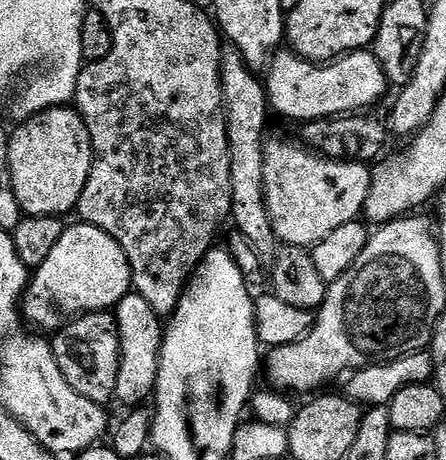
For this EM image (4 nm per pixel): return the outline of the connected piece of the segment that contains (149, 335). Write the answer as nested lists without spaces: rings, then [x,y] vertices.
[[[134,290],[120,299],[114,309],[114,315],[120,335],[120,365],[114,400],[115,403],[128,404],[127,406],[140,406],[145,403],[147,396],[149,399],[156,391],[165,325],[162,323],[162,317],[150,306],[150,302],[146,302],[146,298],[142,298]]]

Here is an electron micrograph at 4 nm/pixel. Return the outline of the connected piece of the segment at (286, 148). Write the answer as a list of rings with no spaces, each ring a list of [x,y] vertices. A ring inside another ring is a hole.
[[[272,139],[265,143],[264,197],[277,241],[311,250],[338,226],[346,226],[363,213],[373,169],[354,160],[330,160],[296,144]]]

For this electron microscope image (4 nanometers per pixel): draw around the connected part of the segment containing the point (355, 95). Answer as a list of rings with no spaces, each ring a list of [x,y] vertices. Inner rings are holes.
[[[280,50],[272,57],[266,69],[269,109],[275,115],[277,112],[295,122],[340,118],[345,114],[371,109],[368,107],[378,103],[384,91],[389,91],[389,88],[382,66],[372,50],[349,52],[338,60],[322,64],[304,60],[291,50]]]

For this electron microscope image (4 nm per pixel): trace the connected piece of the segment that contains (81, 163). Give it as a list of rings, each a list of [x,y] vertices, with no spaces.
[[[75,107],[48,108],[36,116],[17,123],[8,138],[8,161],[10,178],[14,182],[14,194],[18,194],[18,206],[24,216],[67,217],[67,212],[77,207],[82,198],[82,190],[90,178],[92,169],[92,143],[90,130]]]

